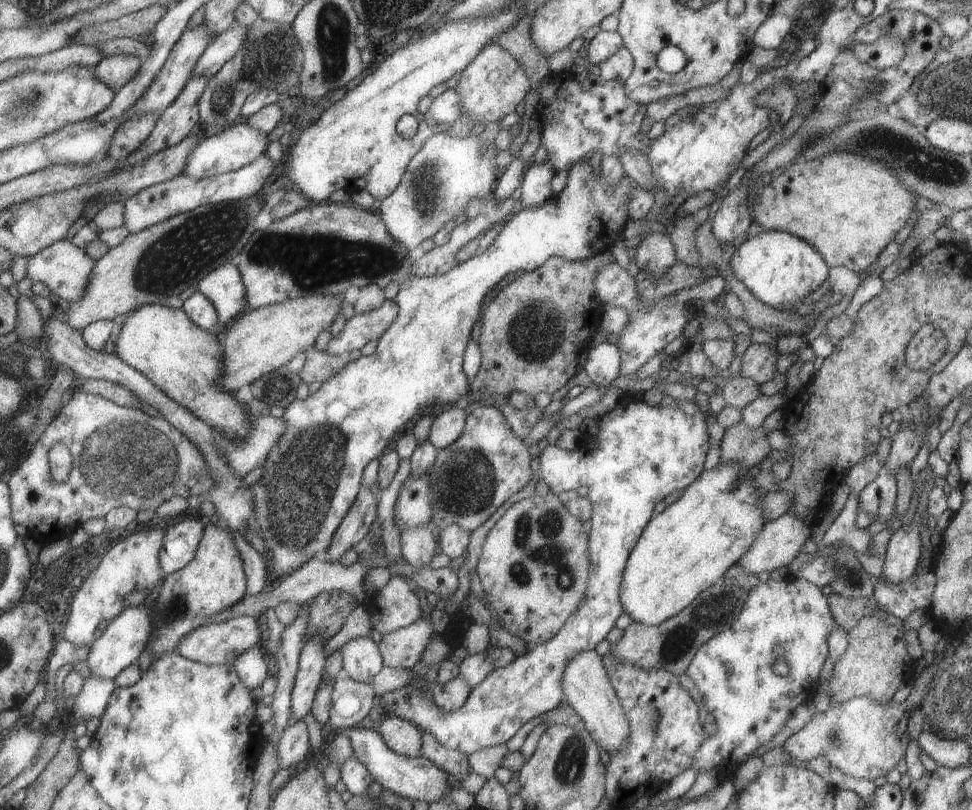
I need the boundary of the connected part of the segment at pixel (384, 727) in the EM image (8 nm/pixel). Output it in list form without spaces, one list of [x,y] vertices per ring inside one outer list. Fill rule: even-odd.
[[[380,716],[377,732],[383,742],[401,756],[419,756],[421,754],[421,731],[411,722],[398,716]]]

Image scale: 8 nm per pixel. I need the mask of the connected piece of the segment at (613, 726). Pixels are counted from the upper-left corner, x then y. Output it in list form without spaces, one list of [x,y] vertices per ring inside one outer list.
[[[594,650],[577,652],[563,668],[561,678],[564,701],[581,717],[584,729],[593,738],[593,742],[602,750],[611,754],[619,750],[627,742],[628,726],[625,712],[609,683],[605,667],[601,664],[601,657]]]

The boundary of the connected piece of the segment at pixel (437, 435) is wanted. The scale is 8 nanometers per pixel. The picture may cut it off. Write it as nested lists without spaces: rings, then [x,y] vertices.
[[[454,405],[442,408],[433,419],[427,440],[438,449],[453,444],[463,430],[465,419],[463,408],[457,408]]]

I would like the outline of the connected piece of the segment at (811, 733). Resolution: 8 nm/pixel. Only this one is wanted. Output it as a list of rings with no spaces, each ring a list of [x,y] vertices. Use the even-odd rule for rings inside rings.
[[[926,664],[918,676],[912,678],[910,696],[900,703],[891,700],[885,704],[875,704],[865,696],[851,698],[841,704],[831,702],[825,712],[813,714],[801,730],[785,738],[781,749],[787,758],[795,758],[800,763],[819,757],[825,758],[835,770],[857,780],[863,778],[872,781],[878,776],[885,776],[904,758],[910,740],[907,730],[908,718],[923,704],[931,678],[933,666]]]

